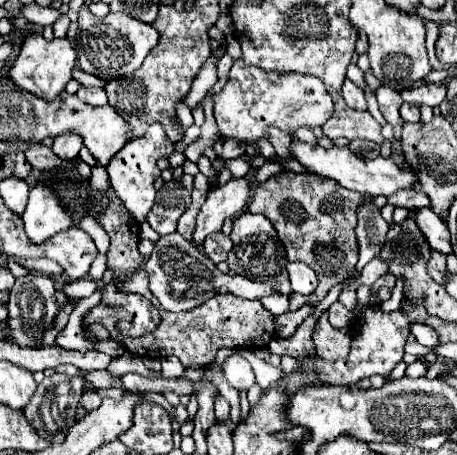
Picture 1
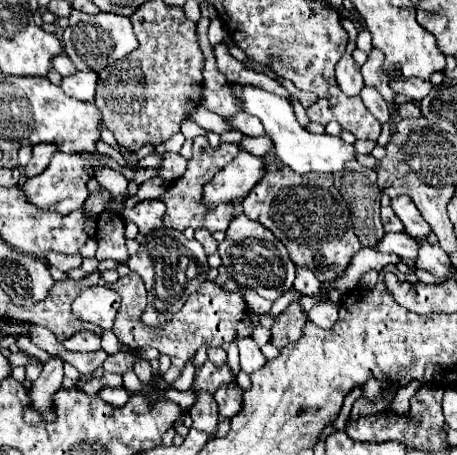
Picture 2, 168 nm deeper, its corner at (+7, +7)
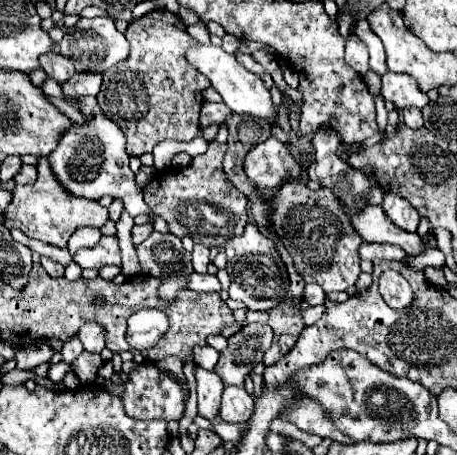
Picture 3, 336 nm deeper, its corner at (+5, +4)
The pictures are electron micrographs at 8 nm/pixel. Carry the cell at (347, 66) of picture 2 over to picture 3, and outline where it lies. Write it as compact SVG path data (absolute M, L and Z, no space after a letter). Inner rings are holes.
M350 35L346 39L346 63L352 65L354 71L358 71L360 75L368 71L368 49L356 35Z

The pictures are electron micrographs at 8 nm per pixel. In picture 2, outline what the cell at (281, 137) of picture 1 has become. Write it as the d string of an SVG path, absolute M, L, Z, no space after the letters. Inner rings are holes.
M240 112L240 116L232 116L232 120L228 120L228 122L246 136L264 136L266 134L260 120L246 112Z

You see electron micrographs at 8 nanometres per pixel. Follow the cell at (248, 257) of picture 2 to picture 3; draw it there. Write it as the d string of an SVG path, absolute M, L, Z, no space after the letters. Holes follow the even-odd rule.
M254 223L246 225L244 235L228 239L224 251L228 257L226 271L230 275L228 291L234 301L244 303L248 311L270 311L270 307L282 303L282 299L286 297L286 287L290 285L286 275L286 265L282 263L282 259L278 259L274 243L270 243L270 239L266 239L266 235L262 235L258 227L254 227Z

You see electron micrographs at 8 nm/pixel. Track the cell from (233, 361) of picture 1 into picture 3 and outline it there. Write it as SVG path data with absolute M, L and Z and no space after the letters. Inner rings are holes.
M198 345L198 347L194 347L192 355L194 355L194 363L204 367L204 369L208 369L208 371L214 369L214 365L218 361L218 351L214 347L210 347L210 345L202 345L202 347Z

